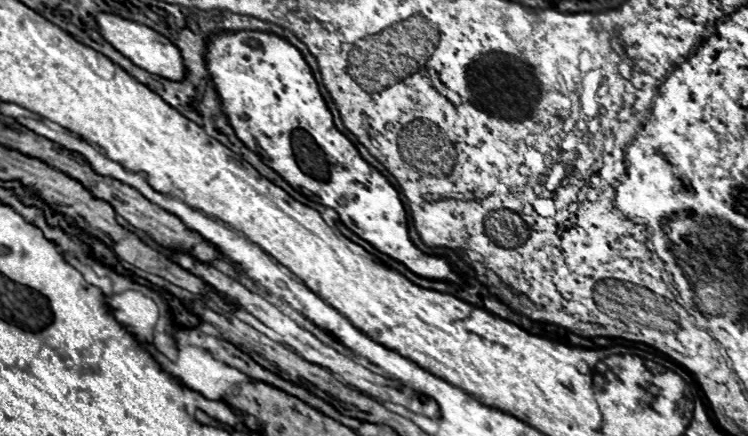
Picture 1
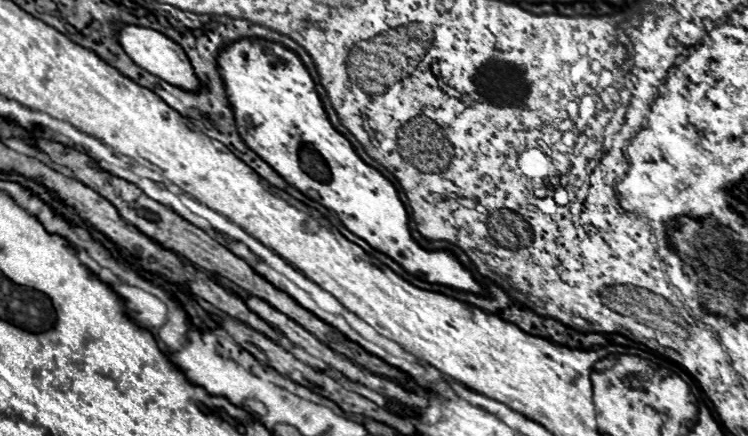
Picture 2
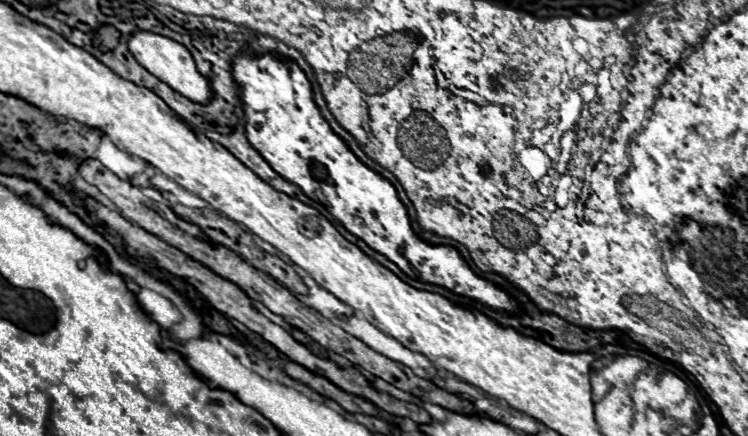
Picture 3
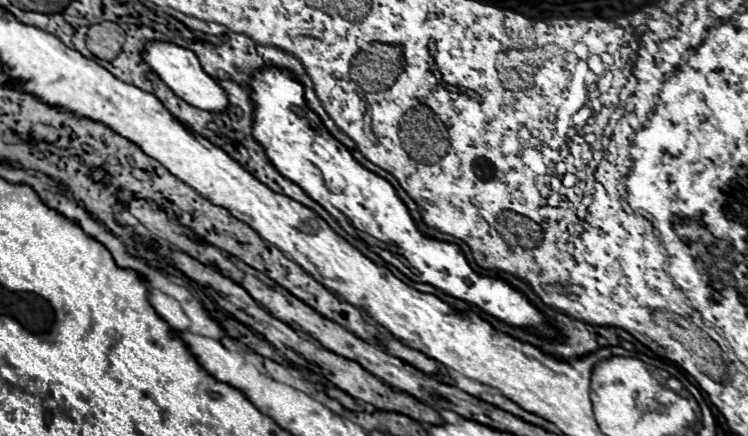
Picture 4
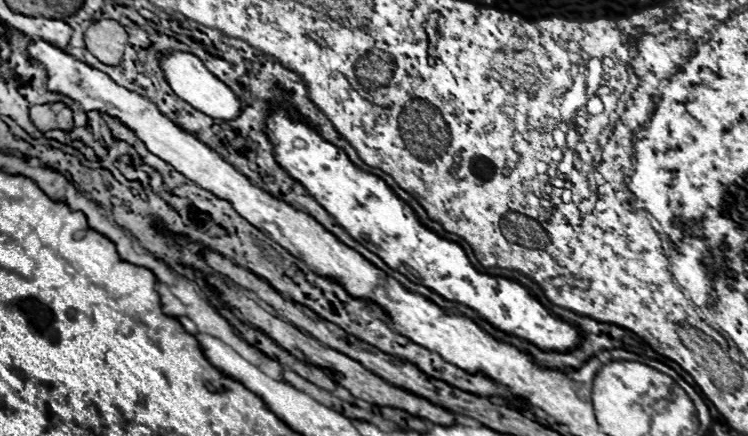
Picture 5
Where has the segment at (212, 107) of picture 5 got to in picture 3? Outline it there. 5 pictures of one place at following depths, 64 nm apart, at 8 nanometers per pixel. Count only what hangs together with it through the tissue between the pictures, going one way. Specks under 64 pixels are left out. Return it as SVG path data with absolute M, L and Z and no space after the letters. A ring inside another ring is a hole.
M138 32L134 34L130 40L128 40L128 48L130 52L134 54L134 58L150 72L154 74L156 78L160 78L162 82L166 82L172 90L180 92L184 98L196 102L196 104L208 104L212 100L212 86L210 82L198 72L196 68L196 62L192 58L192 54L188 52L186 46L170 40L170 38L164 38L164 36L158 36L158 34L152 34L152 32Z

